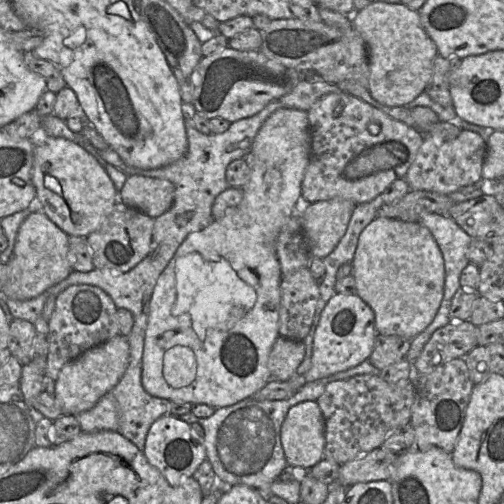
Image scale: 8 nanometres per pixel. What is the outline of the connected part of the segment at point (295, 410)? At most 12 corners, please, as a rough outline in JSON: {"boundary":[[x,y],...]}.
{"boundary":[[316,401],[291,407],[281,426],[289,466],[309,470],[324,458]]}

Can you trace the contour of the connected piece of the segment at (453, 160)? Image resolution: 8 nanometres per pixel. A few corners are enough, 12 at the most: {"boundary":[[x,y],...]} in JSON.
{"boundary":[[425,137],[405,178],[449,195],[482,180],[487,141]]}

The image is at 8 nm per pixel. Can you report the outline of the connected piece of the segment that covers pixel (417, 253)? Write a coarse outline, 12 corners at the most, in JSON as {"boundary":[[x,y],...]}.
{"boundary":[[376,217],[351,264],[378,334],[411,340],[443,298],[421,223]]}

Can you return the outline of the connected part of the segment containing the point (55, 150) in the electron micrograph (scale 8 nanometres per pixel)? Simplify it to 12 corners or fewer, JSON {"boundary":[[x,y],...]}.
{"boundary":[[35,141],[36,206],[69,236],[96,231],[119,201],[78,142]]}

